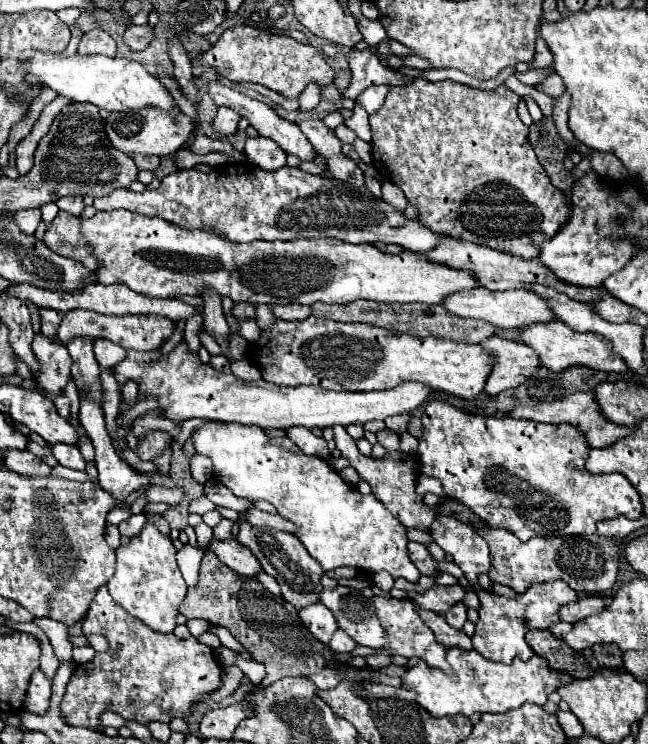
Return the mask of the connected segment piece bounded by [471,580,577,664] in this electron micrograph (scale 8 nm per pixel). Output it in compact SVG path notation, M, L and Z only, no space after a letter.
M537 582L535 586L529 586L523 594L517 594L515 598L497 596L491 592L477 590L481 608L479 608L479 622L477 630L473 634L473 648L487 660L493 662L505 662L511 664L515 656L521 660L529 660L533 656L533 650L525 642L525 634L529 628L549 628L553 622L559 620L557 612L559 606L575 602L577 594L565 584L565 582Z

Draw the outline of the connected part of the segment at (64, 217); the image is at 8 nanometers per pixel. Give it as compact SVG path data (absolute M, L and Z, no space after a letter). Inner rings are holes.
M59 212L57 218L49 224L43 242L53 252L73 258L73 260L79 260L85 266L89 266L89 270L97 270L97 260L93 258L89 244L81 236L77 216L67 214L67 212Z

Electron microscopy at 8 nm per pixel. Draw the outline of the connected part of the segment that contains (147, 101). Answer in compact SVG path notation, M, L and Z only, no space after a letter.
M39 52L25 62L27 74L35 76L43 86L49 86L59 96L67 96L73 102L91 102L97 108L105 108L109 112L119 110L137 110L145 106L159 106L167 112L173 110L173 98L169 90L151 76L141 62L127 58L109 58L101 54L63 54L63 52Z

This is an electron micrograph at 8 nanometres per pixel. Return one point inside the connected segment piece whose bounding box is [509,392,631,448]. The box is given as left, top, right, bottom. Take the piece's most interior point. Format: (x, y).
(579, 409)

